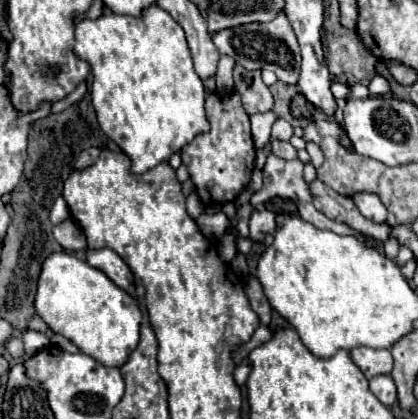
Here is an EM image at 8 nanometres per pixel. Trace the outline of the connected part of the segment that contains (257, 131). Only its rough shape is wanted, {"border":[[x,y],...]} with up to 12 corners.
{"border":[[272,111],[250,117],[252,139],[262,149],[270,139],[276,115]]}

